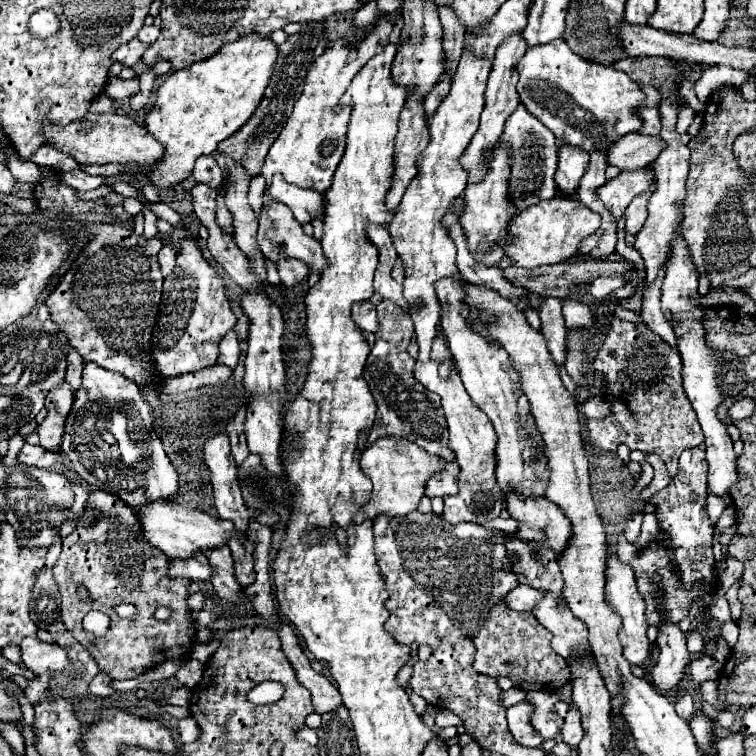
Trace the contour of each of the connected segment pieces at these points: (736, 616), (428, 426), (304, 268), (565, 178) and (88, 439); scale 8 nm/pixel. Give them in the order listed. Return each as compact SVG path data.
M734 583L728 591L726 591L726 599L728 599L728 603L730 603L730 611L732 611L732 621L738 625L738 621L740 621L740 601L738 601L738 597L736 597L736 593L738 593L738 587L740 587L740 583Z
M386 299L376 307L376 311L380 317L380 329L376 331L376 345L368 355L364 375L368 385L372 387L372 395L378 405L378 411L376 411L376 421L372 431L362 435L360 439L360 447L364 449L380 437L396 435L420 445L432 455L440 455L444 461L454 461L454 453L448 449L448 429L446 429L444 413L440 409L440 397L424 389L424 385L420 385L414 377L416 361L408 355L408 343L414 333L414 323L410 315Z
M282 259L282 261L276 263L276 269L280 273L284 289L294 287L296 283L302 283L310 273L308 265L304 261L300 261L300 259Z
M562 145L558 149L558 169L556 169L556 185L558 189L568 195L568 197L576 197L578 185L582 175L588 169L588 153L584 149L576 149L572 145Z
M86 363L82 387L76 391L74 407L66 421L62 453L70 459L82 481L128 505L174 499L178 491L178 473L164 453L162 441L152 431L152 423L154 411L142 399L132 379L96 367L96 363Z

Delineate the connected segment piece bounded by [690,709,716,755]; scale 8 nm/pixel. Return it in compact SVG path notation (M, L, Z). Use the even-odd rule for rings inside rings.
M698 709L694 713L694 717L690 719L690 729L696 737L696 743L700 747L700 751L706 755L706 753L714 753L716 751L716 745L710 741L710 735L712 735L712 719L706 717L702 713L702 709Z

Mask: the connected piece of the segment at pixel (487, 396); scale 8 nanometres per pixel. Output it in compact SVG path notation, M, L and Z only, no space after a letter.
M450 279L438 281L436 293L442 305L442 331L456 359L456 367L462 377L462 383L474 405L488 415L498 435L496 477L502 491L508 493L512 489L514 493L520 493L524 497L544 495L544 489L548 485L548 469L546 469L544 453L540 449L540 435L536 433L536 427L532 423L528 401L520 391L520 379L508 361L508 353L504 353L504 349L500 349L498 345L492 347L488 339L482 333L472 331L470 325L460 315L460 309L464 305L462 303L464 289L460 287L460 281L450 281Z

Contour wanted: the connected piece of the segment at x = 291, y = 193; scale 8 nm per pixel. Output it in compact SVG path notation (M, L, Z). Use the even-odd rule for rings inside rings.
M274 175L270 187L268 187L268 195L276 201L286 203L294 217L304 225L308 221L312 221L316 215L320 215L324 211L322 207L322 199L318 191L312 189L302 189L298 185L286 183L282 175Z

